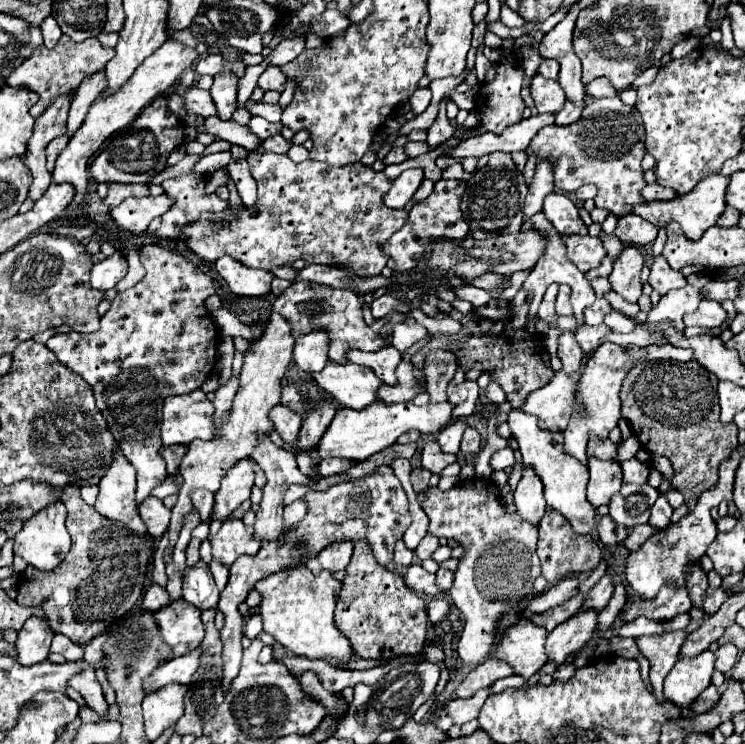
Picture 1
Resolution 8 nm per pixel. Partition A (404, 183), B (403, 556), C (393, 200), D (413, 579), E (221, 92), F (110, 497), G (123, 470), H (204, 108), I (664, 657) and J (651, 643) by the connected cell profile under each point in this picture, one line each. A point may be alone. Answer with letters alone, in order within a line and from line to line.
A C
B
D
E
F G
H
I J

